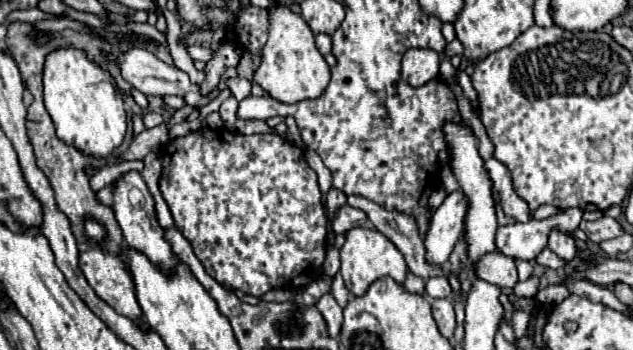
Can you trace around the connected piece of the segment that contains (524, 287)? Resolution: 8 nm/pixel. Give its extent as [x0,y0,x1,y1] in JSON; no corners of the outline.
[514,277,538,297]

